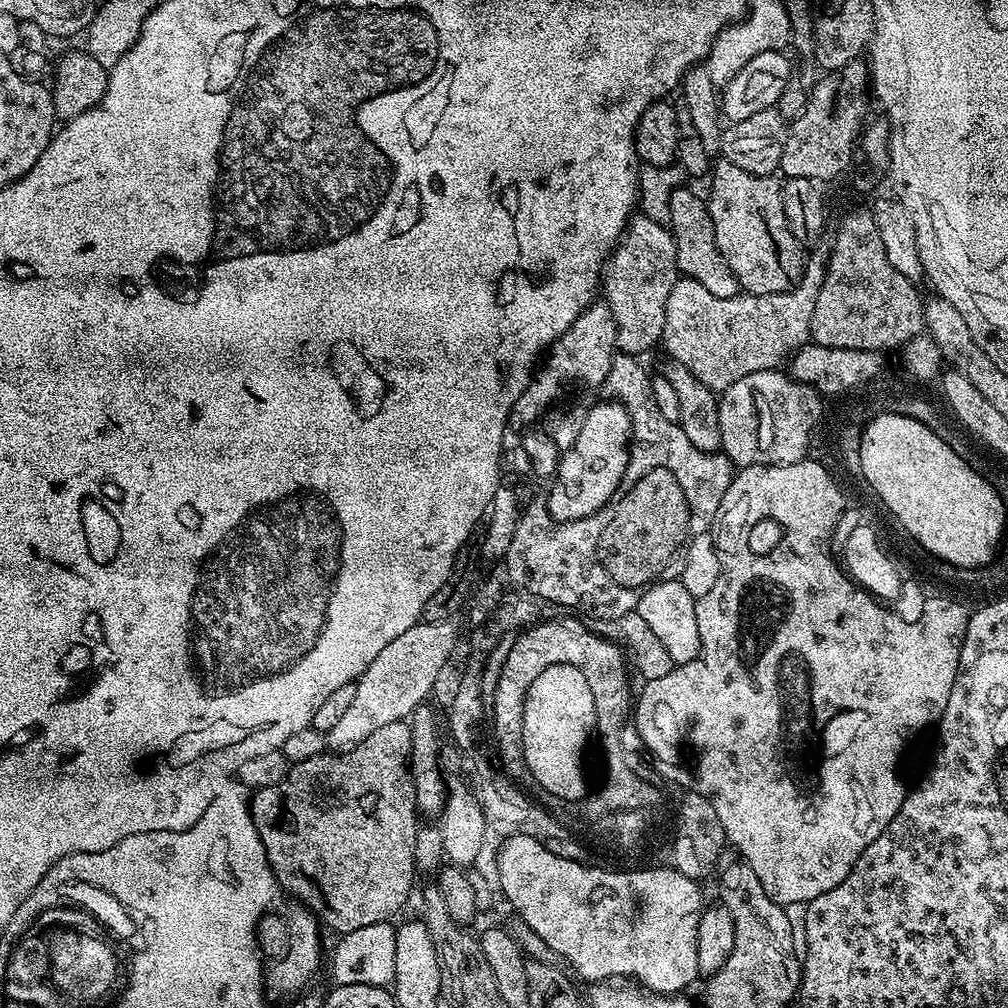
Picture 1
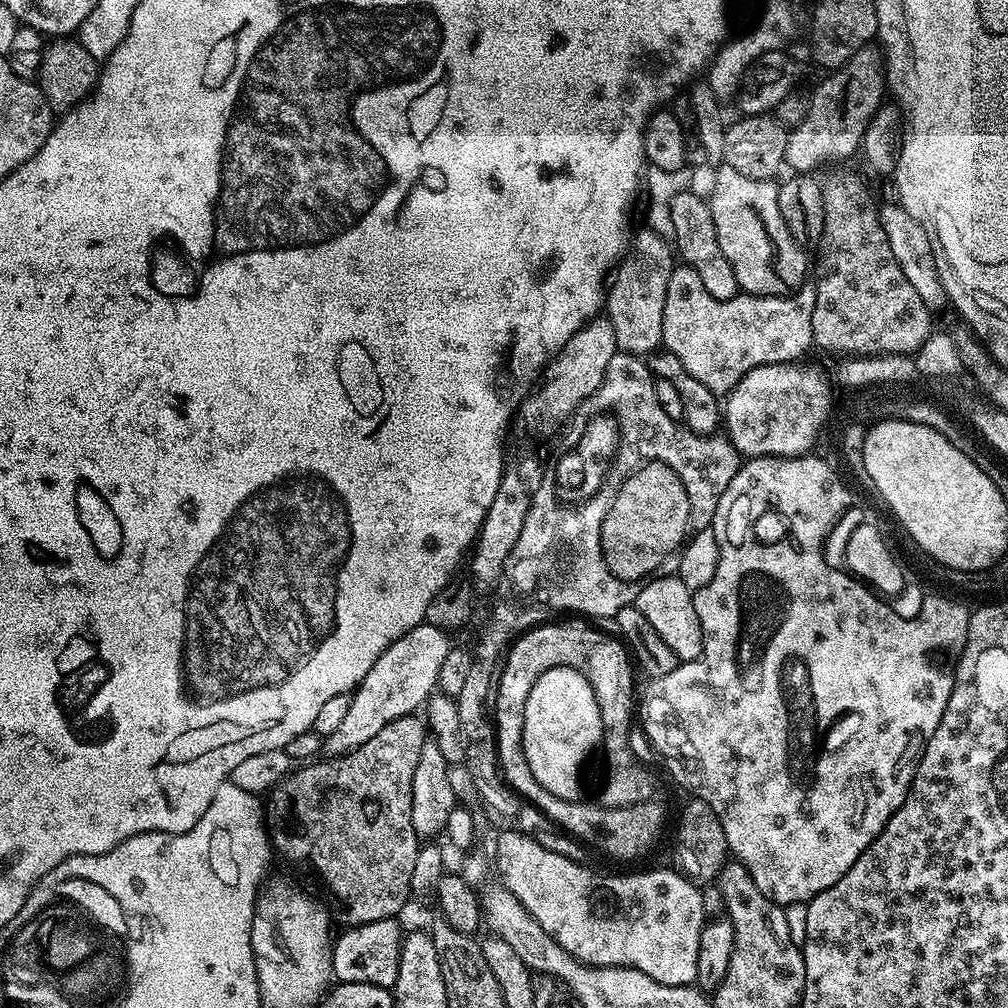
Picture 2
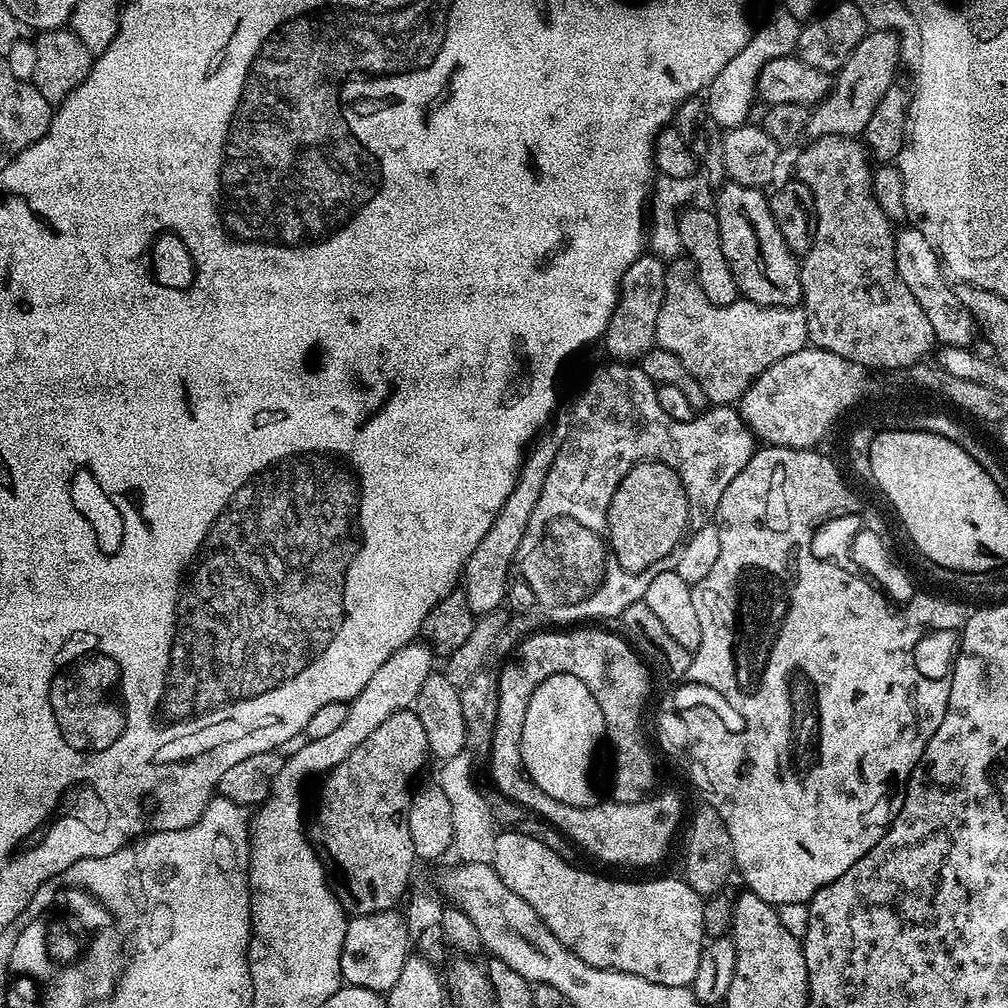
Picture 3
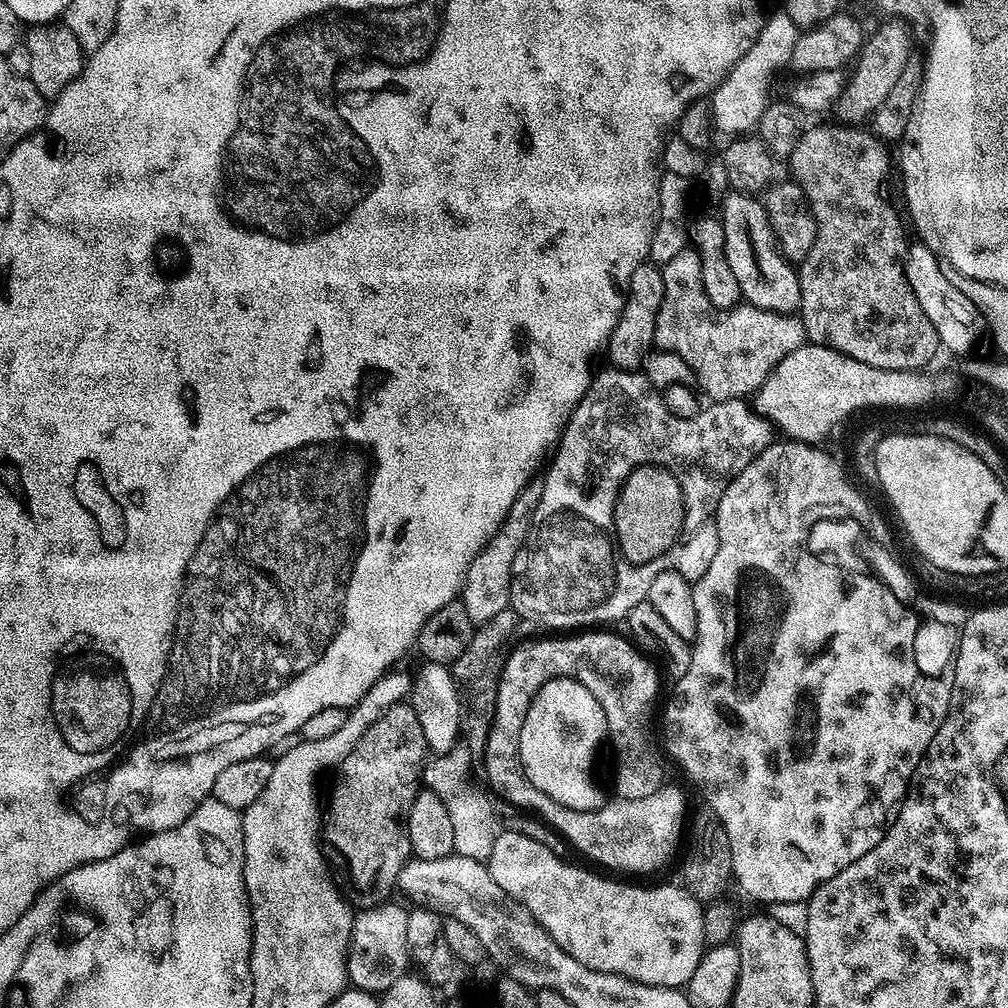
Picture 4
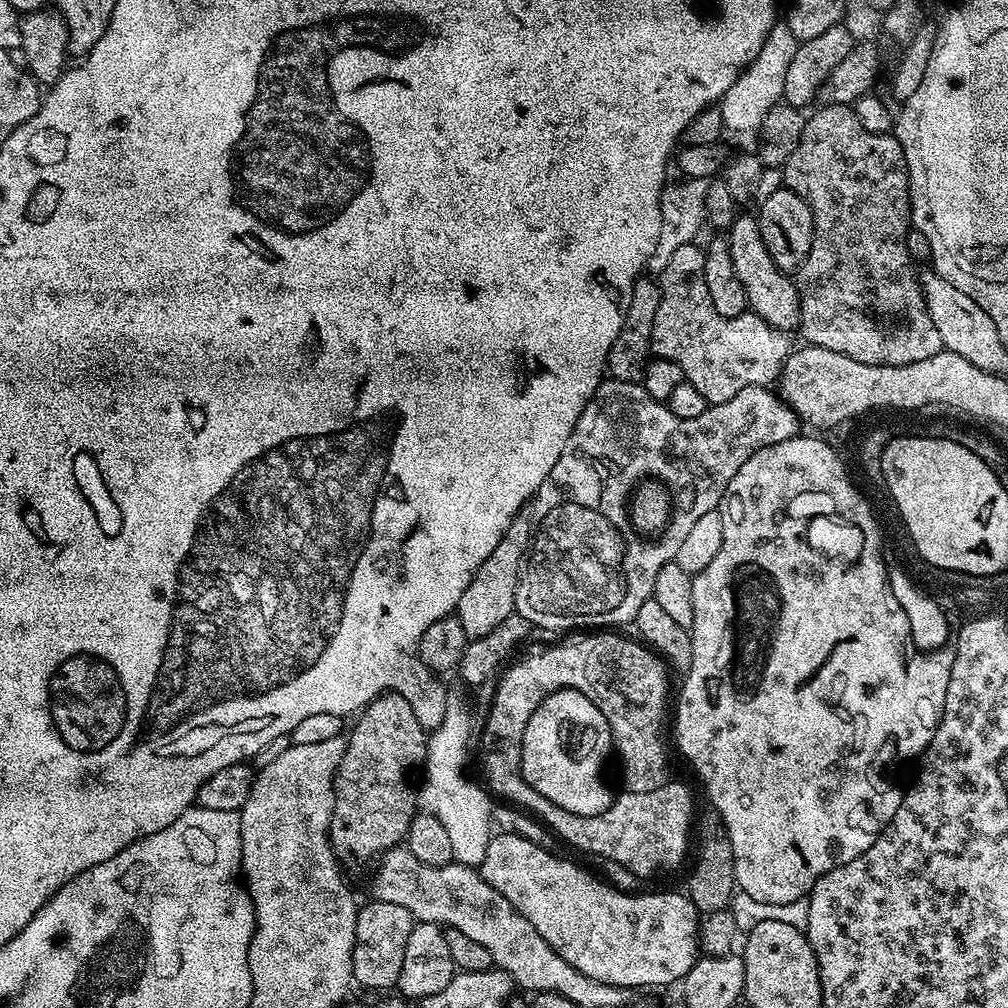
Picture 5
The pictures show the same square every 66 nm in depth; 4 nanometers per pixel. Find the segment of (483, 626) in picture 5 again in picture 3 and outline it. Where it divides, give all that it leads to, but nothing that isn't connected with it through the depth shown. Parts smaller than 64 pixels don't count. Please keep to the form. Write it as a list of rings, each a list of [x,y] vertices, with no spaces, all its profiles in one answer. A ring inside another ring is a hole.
[[[547,432],[537,435],[532,441],[524,457],[524,463],[520,466],[520,475],[516,477],[514,490],[510,490],[490,530],[486,530],[486,538],[478,542],[474,554],[464,563],[462,591],[466,602],[470,602],[470,610],[474,614],[497,611],[503,605],[500,603],[509,595],[512,559],[518,554],[518,546],[522,546],[526,526],[530,526],[530,514],[534,514],[534,506],[538,506],[538,498],[542,498],[542,486],[546,486],[546,474],[550,474],[550,466],[564,441],[561,433]]]

